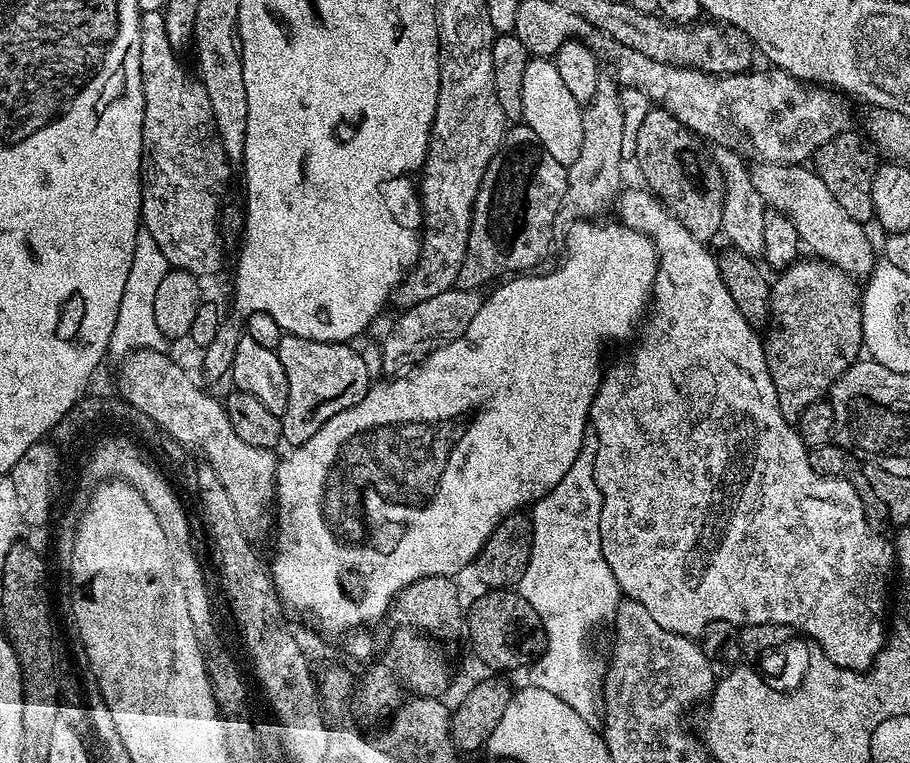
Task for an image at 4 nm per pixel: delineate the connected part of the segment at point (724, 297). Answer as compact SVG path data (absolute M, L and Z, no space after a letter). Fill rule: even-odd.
M625 187L618 196L618 208L620 204L619 223L625 224L626 227L632 228L635 232L642 232L645 236L652 239L652 245L656 248L658 257L656 262L656 277L654 278L654 286L652 287L652 299L650 301L650 311L647 313L646 319L642 324L642 331L639 333L638 339L635 341L636 349L629 354L628 360L620 360L612 369L605 371L600 377L600 385L592 399L592 415L590 417L590 427L596 432L598 438L598 450L594 458L594 482L600 491L602 498L602 514L600 515L600 545L602 546L602 558L606 558L606 566L610 566L610 570L614 574L614 578L618 582L621 593L627 599L633 600L641 604L650 614L650 618L654 618L654 622L658 622L658 626L662 626L666 630L670 630L674 634L682 634L699 638L706 630L706 626L715 620L722 622L730 622L737 626L745 626L748 624L783 624L789 630L797 628L800 632L805 632L810 639L816 640L815 647L819 651L826 654L826 658L830 658L830 662L834 662L840 668L849 668L855 672L866 672L872 667L876 661L876 655L884 649L886 643L886 631L884 632L884 624L886 628L886 616L884 620L884 607L889 607L890 592L888 596L888 575L893 575L894 572L894 548L891 543L888 544L883 540L881 533L876 530L870 530L868 519L864 517L864 507L858 498L858 494L854 490L854 486L850 486L844 480L837 480L827 476L820 476L810 466L808 461L808 447L802 442L799 431L794 427L793 421L784 417L782 410L778 406L778 394L774 390L774 382L770 378L770 370L766 366L766 358L764 357L764 346L761 337L756 337L757 329L750 322L746 322L746 318L742 318L742 310L738 310L738 306L734 302L734 298L730 298L730 290L726 290L726 282L722 282L722 274L720 273L720 262L715 255L711 256L708 253L709 245L705 241L694 238L694 234L690 234L690 230L686 230L686 226L682 226L682 222L676 219L651 192L640 188Z

